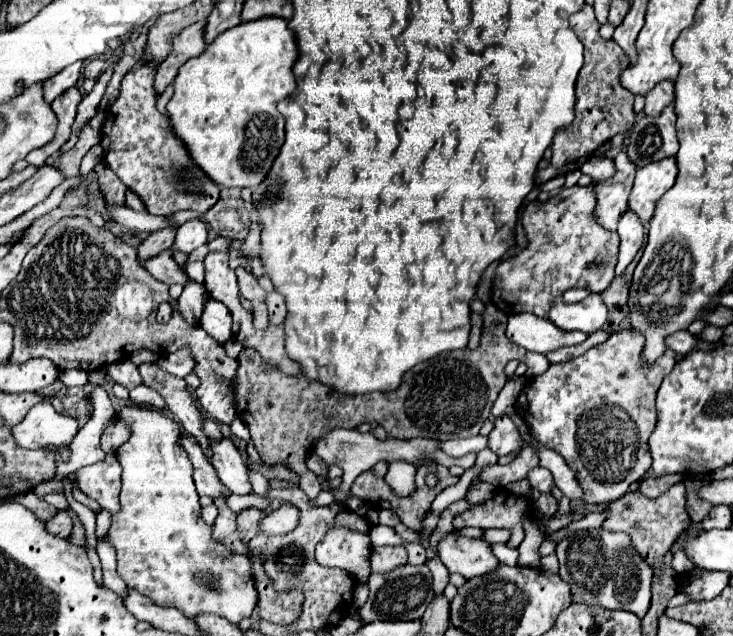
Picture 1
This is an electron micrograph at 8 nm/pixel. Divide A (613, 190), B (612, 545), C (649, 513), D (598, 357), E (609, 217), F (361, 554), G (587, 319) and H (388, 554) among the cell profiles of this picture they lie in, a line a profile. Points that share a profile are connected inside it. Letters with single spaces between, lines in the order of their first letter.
A E
B
C
D
F
G
H

